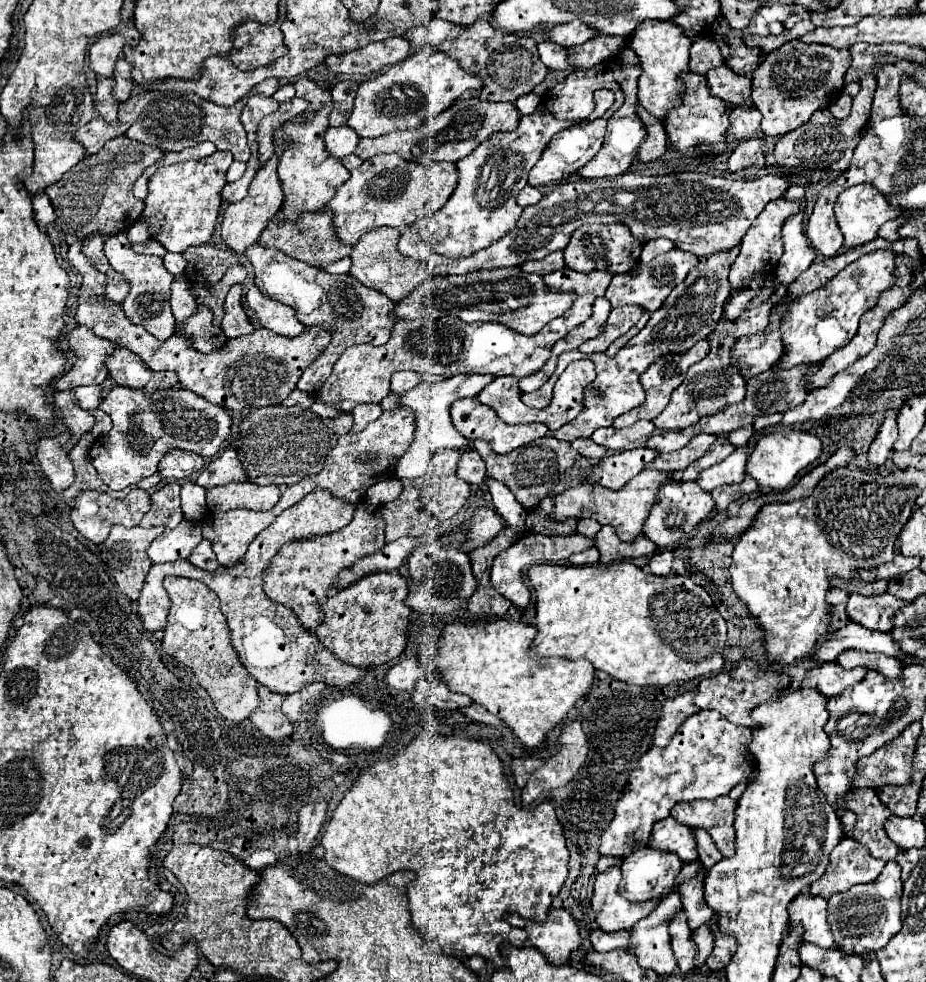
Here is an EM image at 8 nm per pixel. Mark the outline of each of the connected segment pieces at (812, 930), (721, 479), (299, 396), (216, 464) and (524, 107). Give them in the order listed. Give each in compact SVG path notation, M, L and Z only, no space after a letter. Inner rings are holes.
M800 893L790 903L790 921L804 925L804 939L822 947L834 947L830 937L830 927L826 923L826 899L814 897L810 893Z
M736 449L730 457L726 457L722 463L702 471L702 477L698 481L698 485L704 491L712 491L720 485L730 485L730 483L740 483L746 477L746 459L748 459L748 449Z
M294 389L286 399L284 399L284 405L286 407L300 407L300 409L310 409L314 403L314 395L312 393L304 393L300 389Z
M228 445L220 457L210 461L196 479L196 483L204 489L228 483L242 483L242 481L248 481L248 475L238 459L238 451L234 445Z
M528 93L528 95L522 95L518 101L516 101L516 107L522 115L528 115L532 113L536 107L540 105L540 97L536 93Z

